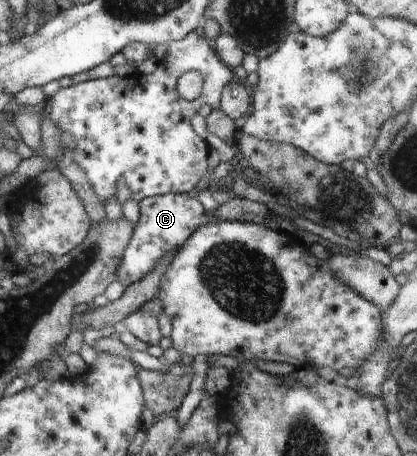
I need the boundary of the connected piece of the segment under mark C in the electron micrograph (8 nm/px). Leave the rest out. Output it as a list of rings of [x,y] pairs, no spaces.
[[[174,193],[151,196],[139,202],[140,216],[133,228],[132,238],[124,249],[117,268],[117,279],[124,288],[142,280],[156,263],[162,261],[167,253],[178,251],[190,238],[198,225],[203,223],[205,207],[198,197],[189,193]]]

